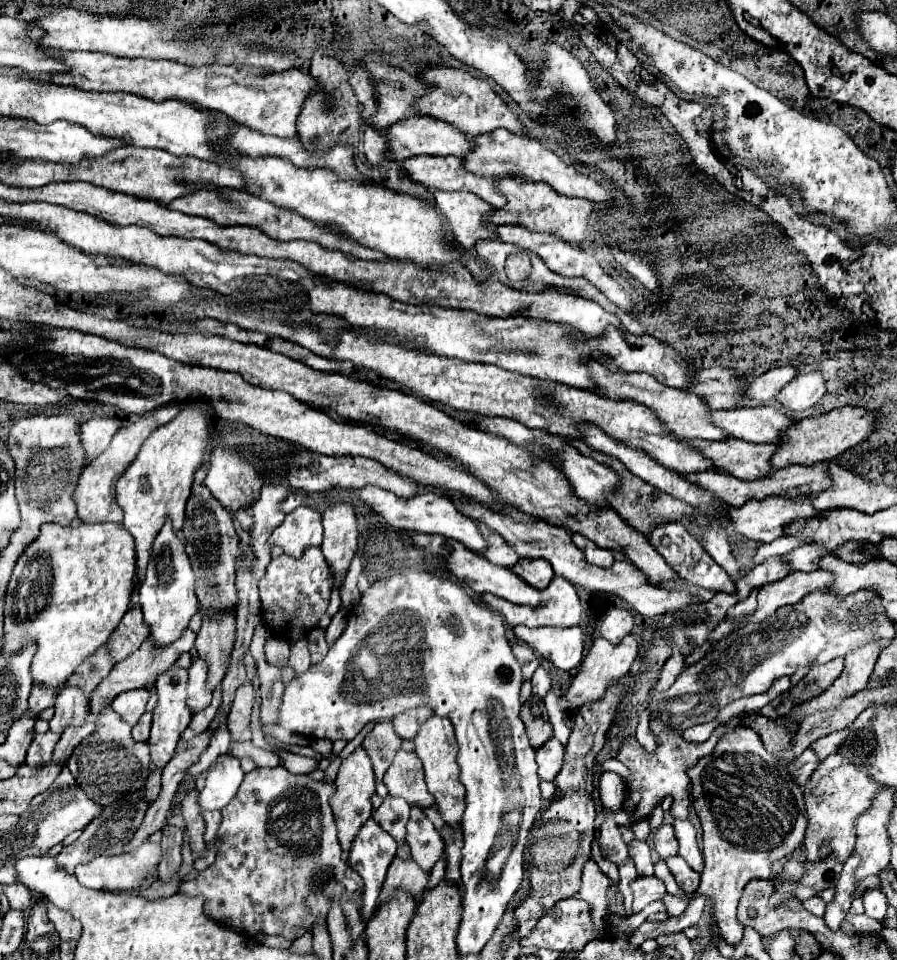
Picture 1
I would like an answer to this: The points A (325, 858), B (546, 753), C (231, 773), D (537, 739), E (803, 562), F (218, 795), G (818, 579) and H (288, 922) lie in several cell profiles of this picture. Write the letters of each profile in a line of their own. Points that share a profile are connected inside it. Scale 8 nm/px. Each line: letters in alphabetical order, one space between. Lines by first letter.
A H
B
C F
D
E
G

